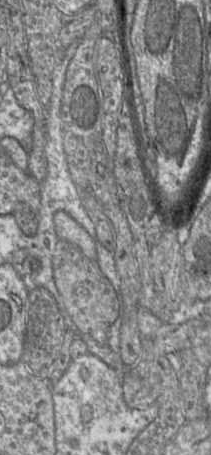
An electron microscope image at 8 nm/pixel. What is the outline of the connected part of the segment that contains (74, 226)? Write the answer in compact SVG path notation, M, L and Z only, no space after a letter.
M56 212L54 224L58 239L76 246L86 257L97 260L95 240L69 214Z

